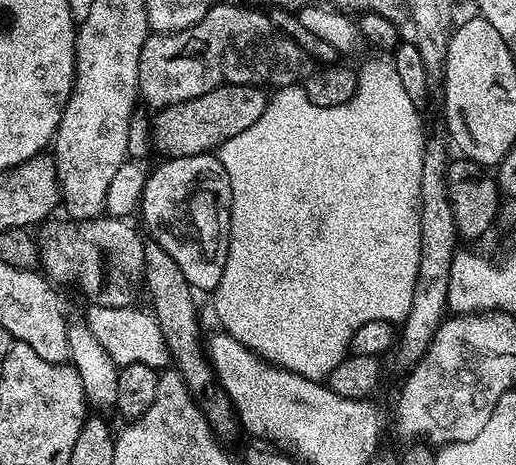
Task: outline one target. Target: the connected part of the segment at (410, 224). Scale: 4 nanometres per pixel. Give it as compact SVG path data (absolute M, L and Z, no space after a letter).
M390 61L367 62L358 71L359 86L355 94L345 104L321 108L309 100L302 85L284 86L270 95L265 112L257 124L237 132L233 140L225 140L217 157L229 176L231 189L231 239L225 260L225 272L213 292L215 314L224 331L245 344L254 354L266 362L273 362L283 370L316 380L326 379L348 357L350 338L367 321L385 321L401 324L409 316L411 293L417 280L417 268L421 256L421 224L419 223L419 197L421 196L421 176L417 173L415 146L425 142L423 122L419 119L420 107L409 100Z

